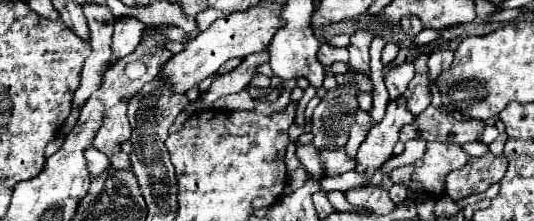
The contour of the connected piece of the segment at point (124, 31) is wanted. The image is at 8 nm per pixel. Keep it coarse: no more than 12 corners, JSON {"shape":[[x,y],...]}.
{"shape":[[116,20],[112,50],[116,58],[134,52],[144,24]]}

